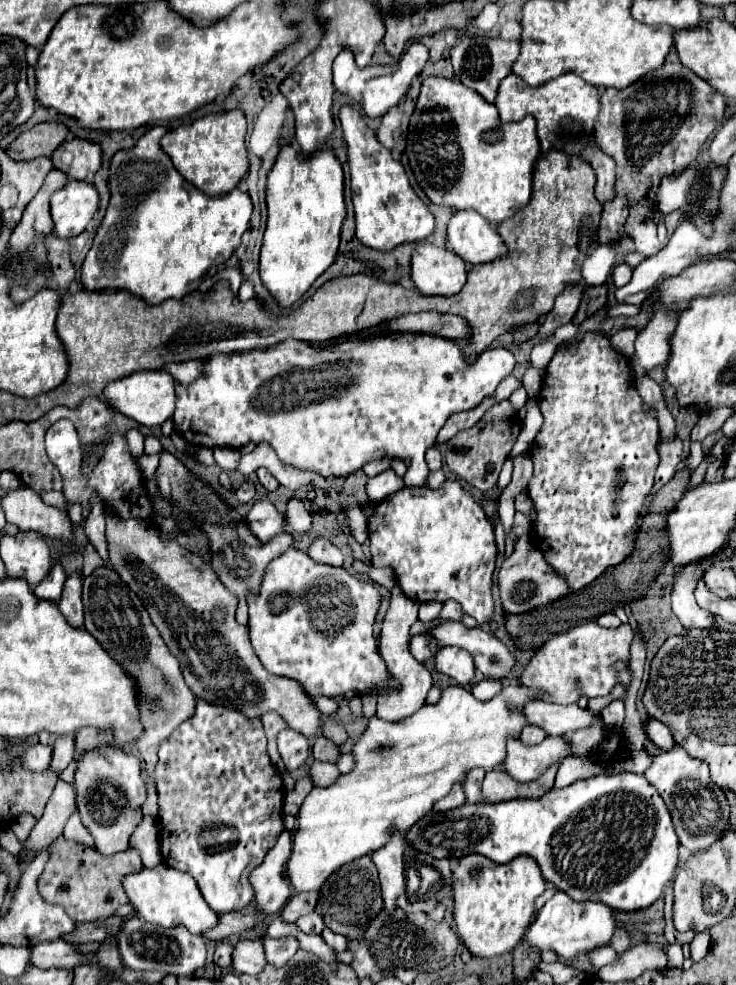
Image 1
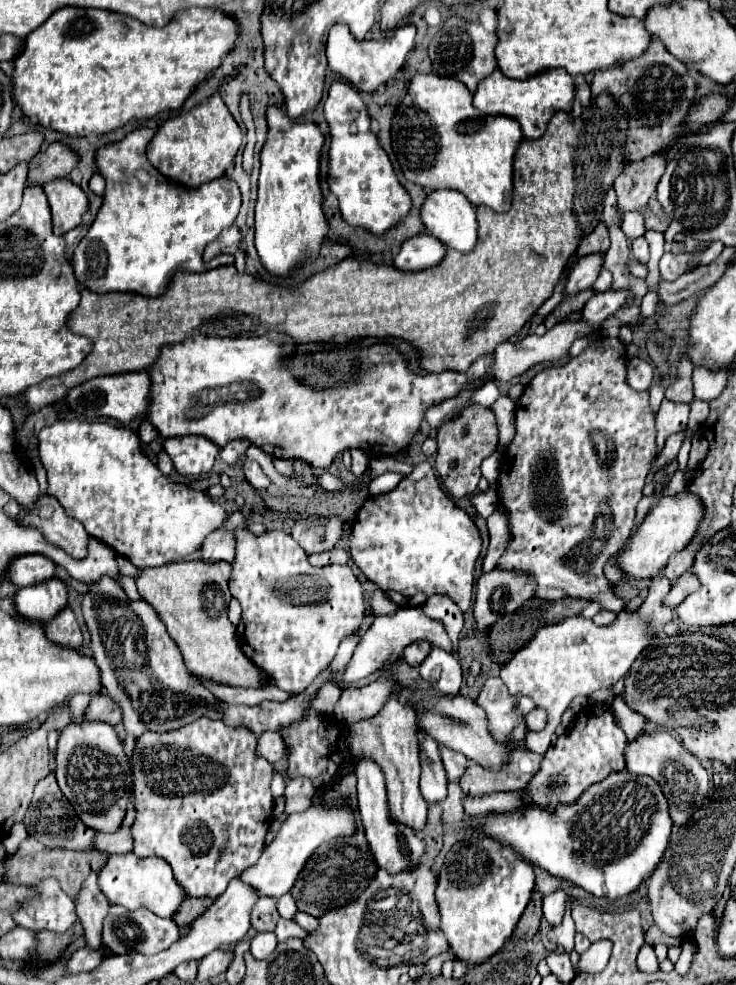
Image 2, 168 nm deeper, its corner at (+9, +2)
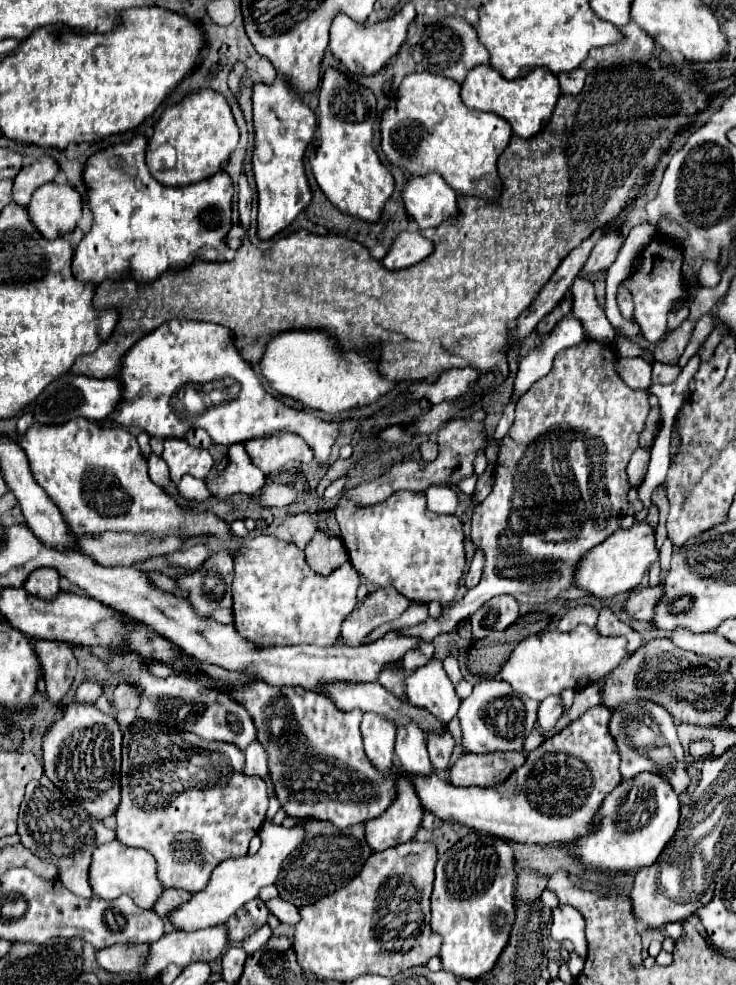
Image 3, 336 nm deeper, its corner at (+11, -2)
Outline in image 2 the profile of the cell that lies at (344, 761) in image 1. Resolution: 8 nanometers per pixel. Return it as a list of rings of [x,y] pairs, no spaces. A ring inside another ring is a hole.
[[[360,758],[356,766],[358,776],[358,810],[364,822],[366,838],[370,842],[372,854],[380,868],[394,870],[394,866],[414,866],[424,856],[424,840],[416,836],[414,830],[410,830],[404,824],[396,824],[388,816],[388,800],[386,800],[386,786],[384,786],[384,772],[372,758]]]

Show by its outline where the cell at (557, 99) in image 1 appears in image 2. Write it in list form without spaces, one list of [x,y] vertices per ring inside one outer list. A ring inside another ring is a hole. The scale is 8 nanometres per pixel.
[[[498,68],[478,82],[474,92],[474,106],[486,114],[504,114],[520,122],[524,138],[540,138],[546,132],[550,118],[560,110],[572,110],[574,100],[574,78],[566,70],[546,70],[528,80],[512,80]]]

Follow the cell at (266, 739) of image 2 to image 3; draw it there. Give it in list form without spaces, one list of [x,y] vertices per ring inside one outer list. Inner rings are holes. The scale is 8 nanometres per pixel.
[[[256,740],[244,750],[246,754],[246,774],[248,776],[268,776],[268,754],[266,748]]]

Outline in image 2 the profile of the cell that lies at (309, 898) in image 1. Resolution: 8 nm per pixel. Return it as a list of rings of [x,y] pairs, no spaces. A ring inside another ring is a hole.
[[[258,898],[252,910],[252,928],[258,932],[270,932],[276,928],[280,914],[276,910],[276,900],[274,898]]]

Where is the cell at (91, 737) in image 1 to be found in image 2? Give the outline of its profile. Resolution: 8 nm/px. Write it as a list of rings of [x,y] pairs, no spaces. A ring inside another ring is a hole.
[[[102,692],[102,694],[92,696],[86,720],[100,720],[100,722],[108,722],[114,726],[122,720],[120,714],[122,714],[122,710],[118,710],[118,704],[114,702],[114,698],[110,698],[110,694]]]

